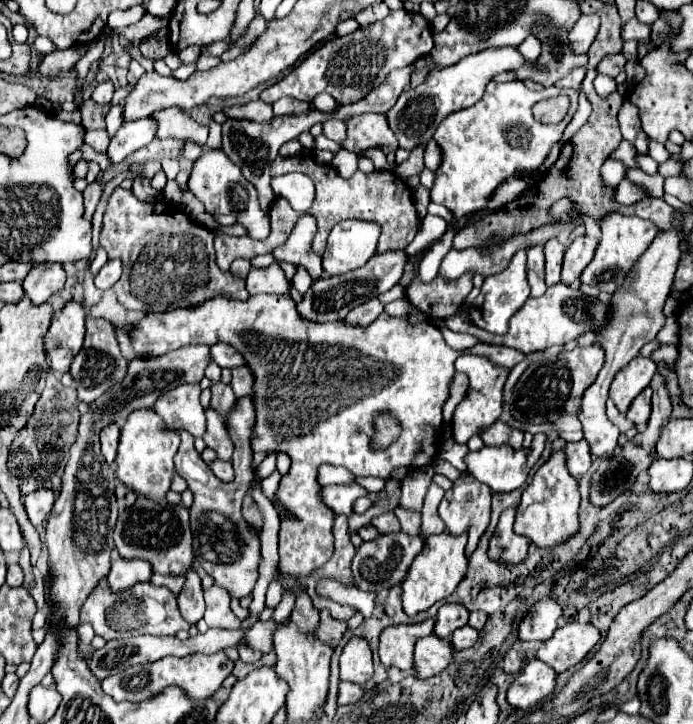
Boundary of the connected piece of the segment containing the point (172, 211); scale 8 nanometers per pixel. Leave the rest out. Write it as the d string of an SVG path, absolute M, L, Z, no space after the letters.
M115 189L103 217L101 247L109 259L119 257L123 261L123 275L113 287L117 301L139 313L191 307L219 295L245 301L249 297L245 281L223 273L215 263L215 235L217 229L199 225L177 203L143 203L131 191Z

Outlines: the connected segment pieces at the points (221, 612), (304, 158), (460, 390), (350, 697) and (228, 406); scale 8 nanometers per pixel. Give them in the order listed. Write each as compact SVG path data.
M213 585L205 591L205 601L207 601L207 611L205 611L205 621L209 627L219 627L219 629L239 629L241 621L233 615L229 603L231 597L223 587Z
M301 153L295 157L279 155L271 165L273 175L291 173L291 171L301 171L301 173L309 175L315 183L315 191L317 191L315 201L307 213L311 213L319 223L319 231L313 239L313 251L317 255L323 255L329 231L333 229L335 223L339 223L343 219L363 219L363 221L379 223L381 237L377 243L377 251L391 251L391 249L399 251L399 247L405 249L413 241L413 237L417 233L417 211L413 205L411 187L403 179L393 175L391 171L373 171L369 175L363 175L361 171L357 171L353 177L343 179L337 175L337 171L331 165L317 163L313 159L313 155L309 155L309 153Z
M455 373L455 381L453 381L453 387L451 387L451 397L449 397L449 401L445 403L445 407L443 407L443 425L449 425L457 403L465 397L467 385L469 385L467 377L465 377L463 373Z
M339 683L339 705L353 705L363 697L363 689L355 683Z
M211 363L205 369L205 377L211 379L211 409L215 409L223 417L223 421L227 421L227 415L231 415L231 411L235 409L237 397L231 391L231 385L225 385L221 381L221 367L217 363Z

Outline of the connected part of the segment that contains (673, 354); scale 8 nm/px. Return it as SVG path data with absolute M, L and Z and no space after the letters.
M661 345L653 355L657 365L665 363L665 367L669 367L669 371L675 373L675 359L677 359L677 351L675 351L675 345Z

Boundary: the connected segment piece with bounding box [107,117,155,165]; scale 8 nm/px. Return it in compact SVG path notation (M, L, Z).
M149 117L137 121L125 121L121 129L113 135L107 149L107 157L113 165L117 165L129 155L133 155L137 149L145 147L153 137L155 137L155 123Z

